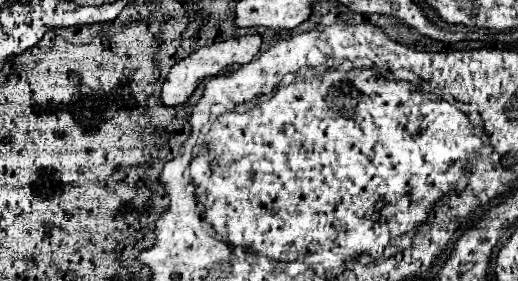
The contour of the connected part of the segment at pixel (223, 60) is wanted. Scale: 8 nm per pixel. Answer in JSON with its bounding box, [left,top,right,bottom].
[160,34,262,106]

